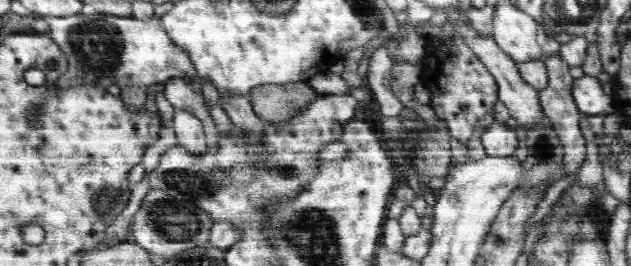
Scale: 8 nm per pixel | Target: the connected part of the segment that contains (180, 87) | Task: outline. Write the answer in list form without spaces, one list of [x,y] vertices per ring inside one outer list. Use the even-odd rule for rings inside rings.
[[[179,77],[171,78],[165,82],[165,99],[169,100],[173,107],[189,109],[197,115],[203,123],[204,135],[206,136],[209,147],[217,148],[219,130],[205,106],[204,96],[201,86],[201,79],[197,81],[185,81]]]

